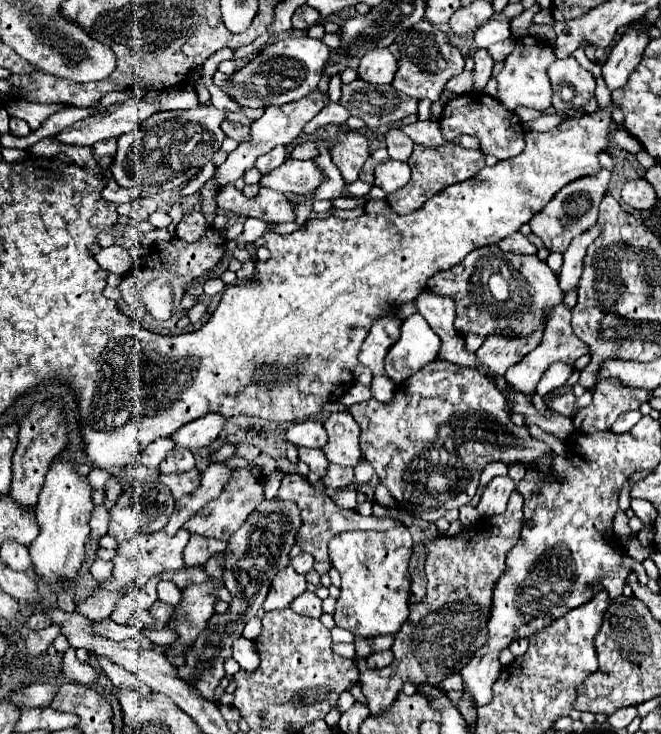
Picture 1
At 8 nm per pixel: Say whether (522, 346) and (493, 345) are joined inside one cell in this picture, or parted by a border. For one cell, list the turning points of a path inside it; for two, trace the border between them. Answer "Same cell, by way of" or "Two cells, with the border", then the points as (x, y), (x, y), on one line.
Same cell, by way of (507, 348)

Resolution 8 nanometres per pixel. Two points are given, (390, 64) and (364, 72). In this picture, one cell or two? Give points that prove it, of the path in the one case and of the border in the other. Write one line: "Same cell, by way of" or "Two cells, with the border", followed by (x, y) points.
Same cell, by way of (365, 63)

